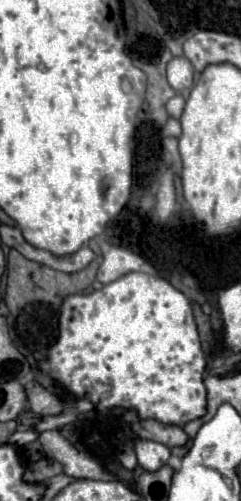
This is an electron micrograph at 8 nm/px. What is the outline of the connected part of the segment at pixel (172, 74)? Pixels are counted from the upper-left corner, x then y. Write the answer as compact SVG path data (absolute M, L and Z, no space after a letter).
M172 58L168 64L168 82L174 90L190 90L194 84L194 68L188 58Z

